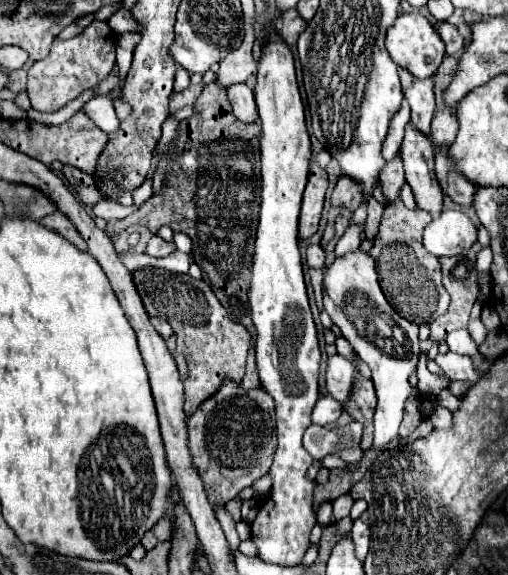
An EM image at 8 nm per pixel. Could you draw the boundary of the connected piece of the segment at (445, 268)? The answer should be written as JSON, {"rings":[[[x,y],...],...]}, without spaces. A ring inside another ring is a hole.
{"rings":[[[474,242],[474,246],[458,256],[452,256],[452,258],[440,258],[440,266],[442,266],[442,284],[444,288],[448,290],[450,294],[450,308],[446,314],[442,314],[440,318],[436,318],[432,324],[430,324],[430,340],[432,342],[444,342],[446,336],[452,332],[452,330],[458,330],[458,328],[464,328],[468,324],[468,314],[476,302],[476,296],[480,292],[478,288],[478,280],[476,280],[476,254],[480,250],[480,242]]]}

